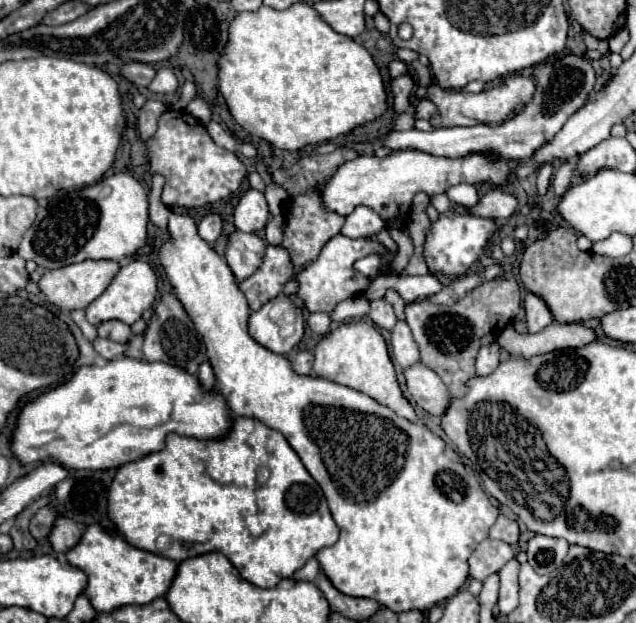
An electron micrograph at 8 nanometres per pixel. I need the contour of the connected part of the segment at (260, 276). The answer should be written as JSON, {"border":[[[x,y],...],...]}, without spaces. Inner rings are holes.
{"border":[[[268,245],[264,263],[256,269],[254,275],[240,281],[240,291],[246,295],[252,311],[258,311],[270,299],[282,293],[282,285],[292,275],[292,263],[286,255],[286,249]]]}

